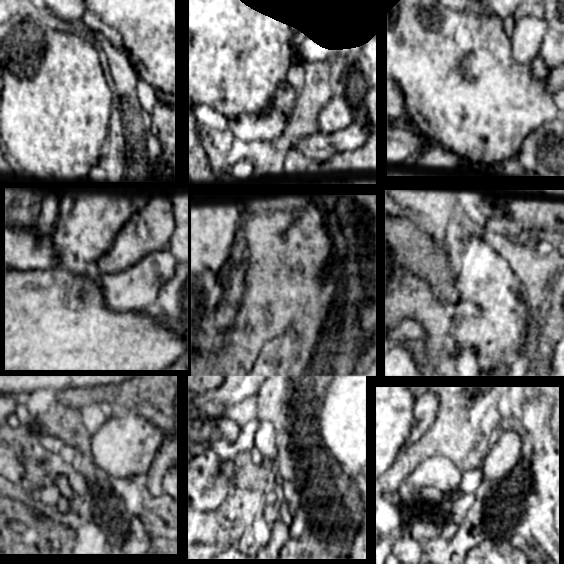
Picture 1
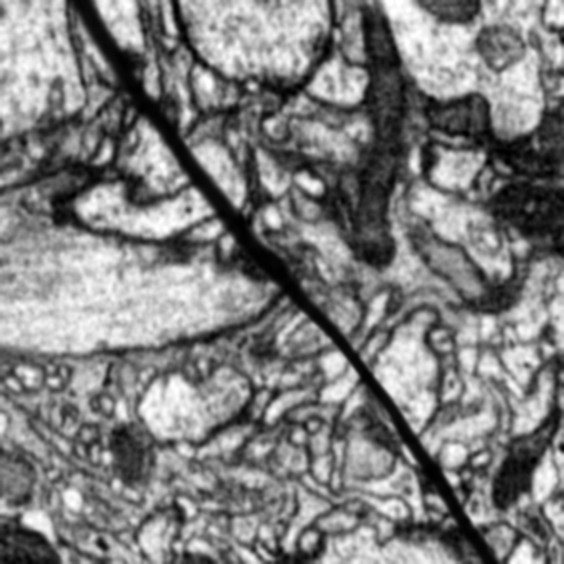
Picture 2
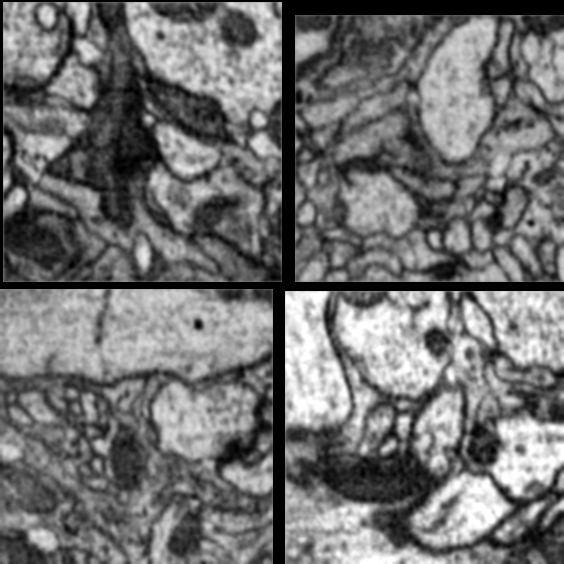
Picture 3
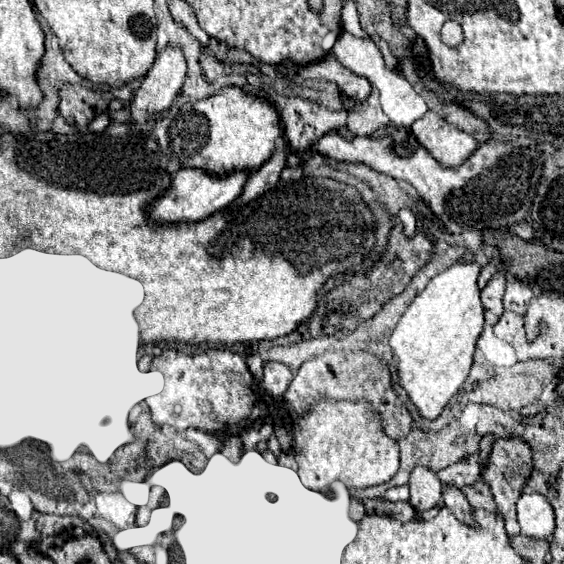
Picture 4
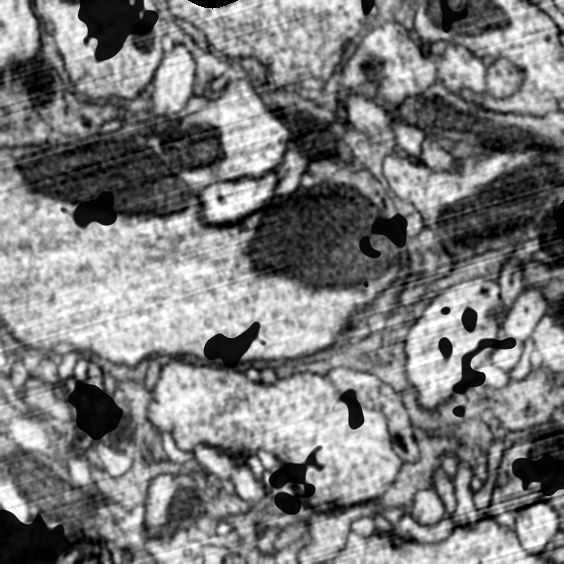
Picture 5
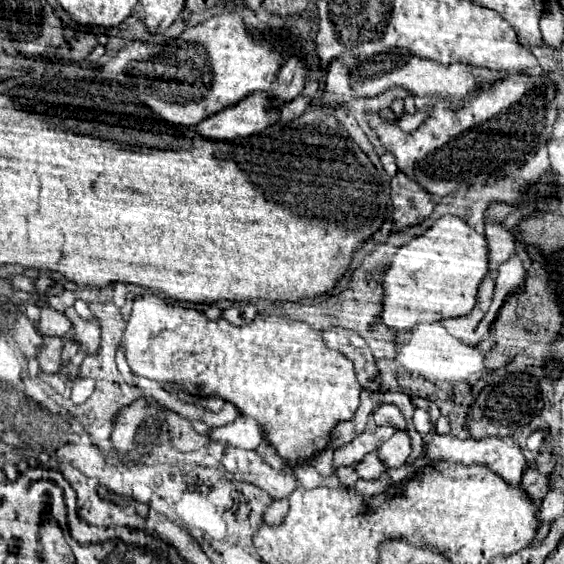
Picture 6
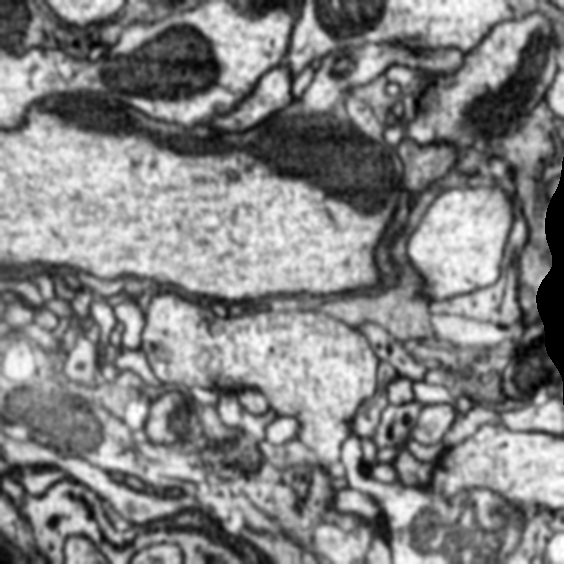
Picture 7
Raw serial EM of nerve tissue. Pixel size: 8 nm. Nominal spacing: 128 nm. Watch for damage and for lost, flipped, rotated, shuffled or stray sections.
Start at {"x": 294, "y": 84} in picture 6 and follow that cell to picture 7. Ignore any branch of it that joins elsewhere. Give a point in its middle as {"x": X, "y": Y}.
{"x": 351, "y": 0}

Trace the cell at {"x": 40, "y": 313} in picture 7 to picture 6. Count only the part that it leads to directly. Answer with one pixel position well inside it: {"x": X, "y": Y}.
{"x": 52, "y": 324}

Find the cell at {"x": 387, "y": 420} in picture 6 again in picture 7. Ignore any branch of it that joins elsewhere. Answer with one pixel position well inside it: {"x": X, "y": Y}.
{"x": 400, "y": 392}

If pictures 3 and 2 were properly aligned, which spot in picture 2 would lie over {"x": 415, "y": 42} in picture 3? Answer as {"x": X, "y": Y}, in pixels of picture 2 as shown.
{"x": 373, "y": 311}

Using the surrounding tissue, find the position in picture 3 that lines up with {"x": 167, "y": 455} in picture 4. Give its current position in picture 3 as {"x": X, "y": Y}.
{"x": 181, "y": 471}

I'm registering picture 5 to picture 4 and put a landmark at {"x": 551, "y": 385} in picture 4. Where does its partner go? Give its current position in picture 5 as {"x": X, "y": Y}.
{"x": 551, "y": 415}

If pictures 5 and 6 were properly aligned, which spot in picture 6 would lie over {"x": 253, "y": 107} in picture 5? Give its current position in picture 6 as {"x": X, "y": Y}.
{"x": 230, "y": 54}

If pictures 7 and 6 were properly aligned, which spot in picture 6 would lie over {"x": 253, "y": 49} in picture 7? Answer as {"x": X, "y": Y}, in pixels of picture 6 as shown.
{"x": 263, "y": 50}

